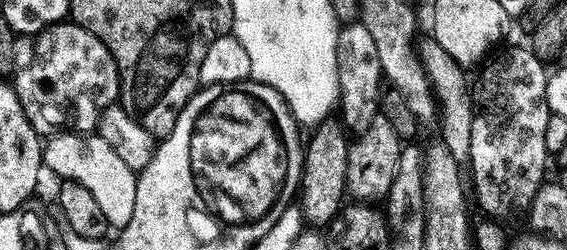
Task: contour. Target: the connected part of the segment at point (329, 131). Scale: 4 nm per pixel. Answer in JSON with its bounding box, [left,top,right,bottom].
[298,118,349,227]

